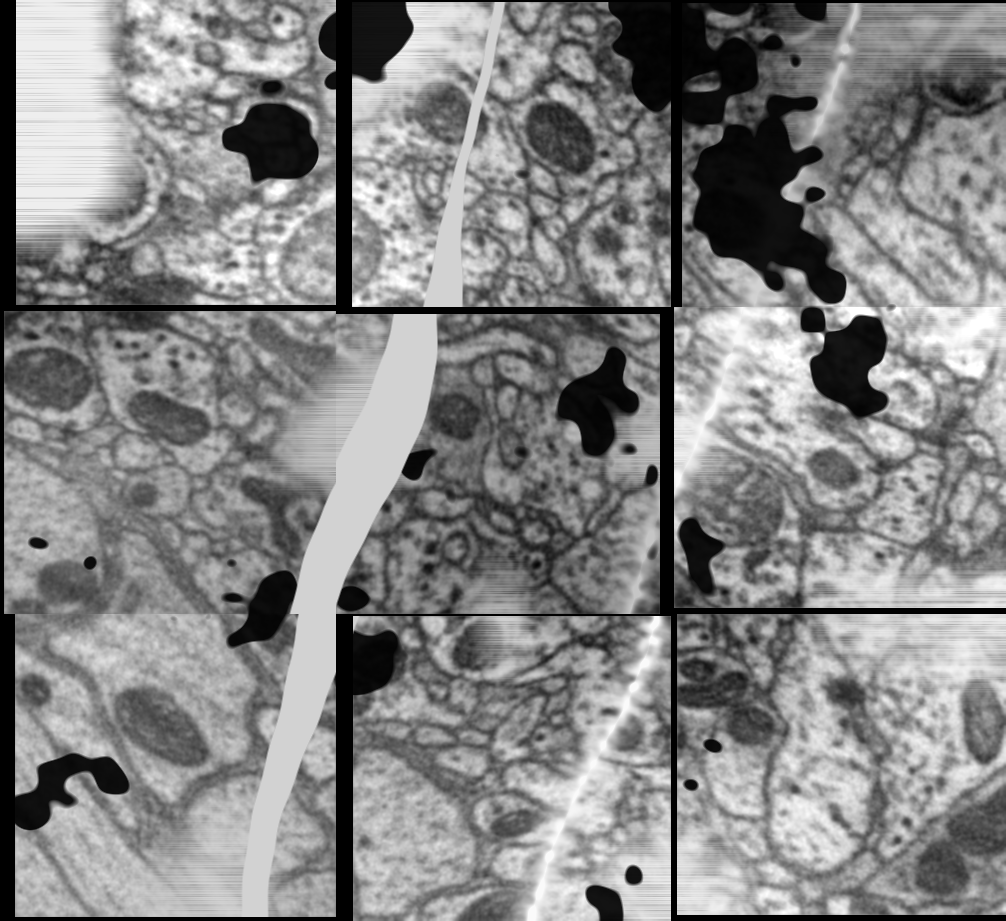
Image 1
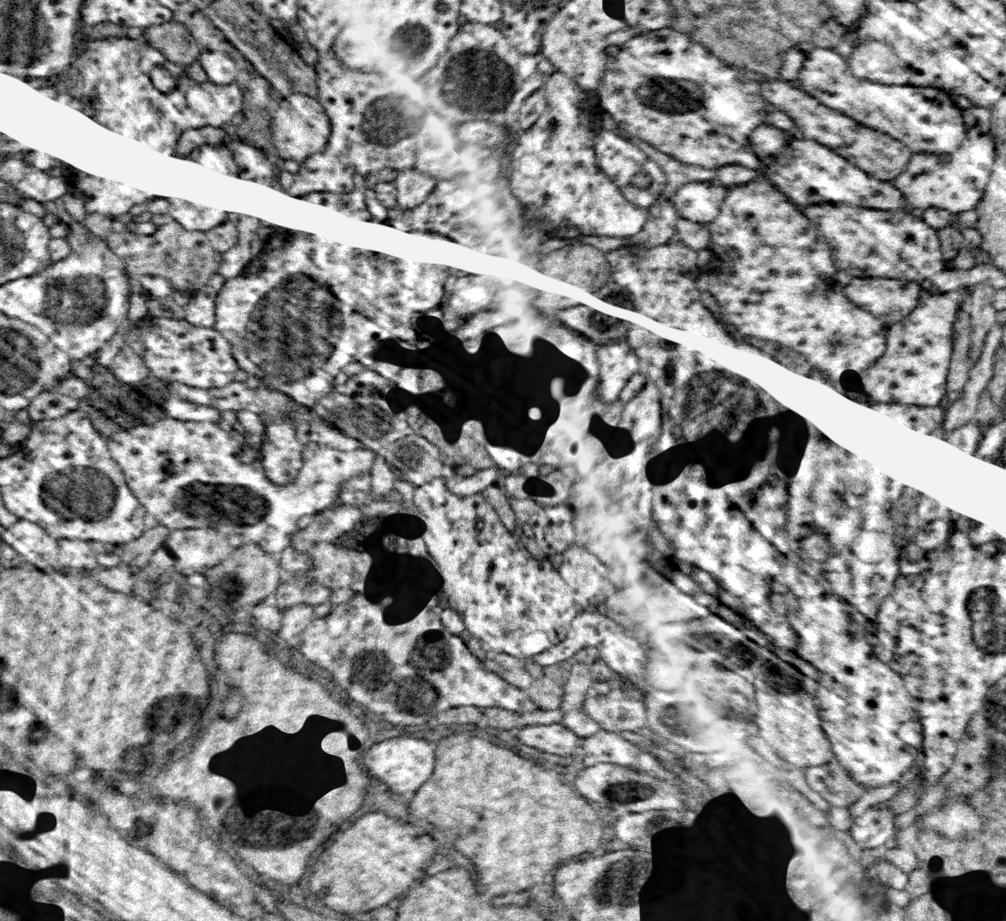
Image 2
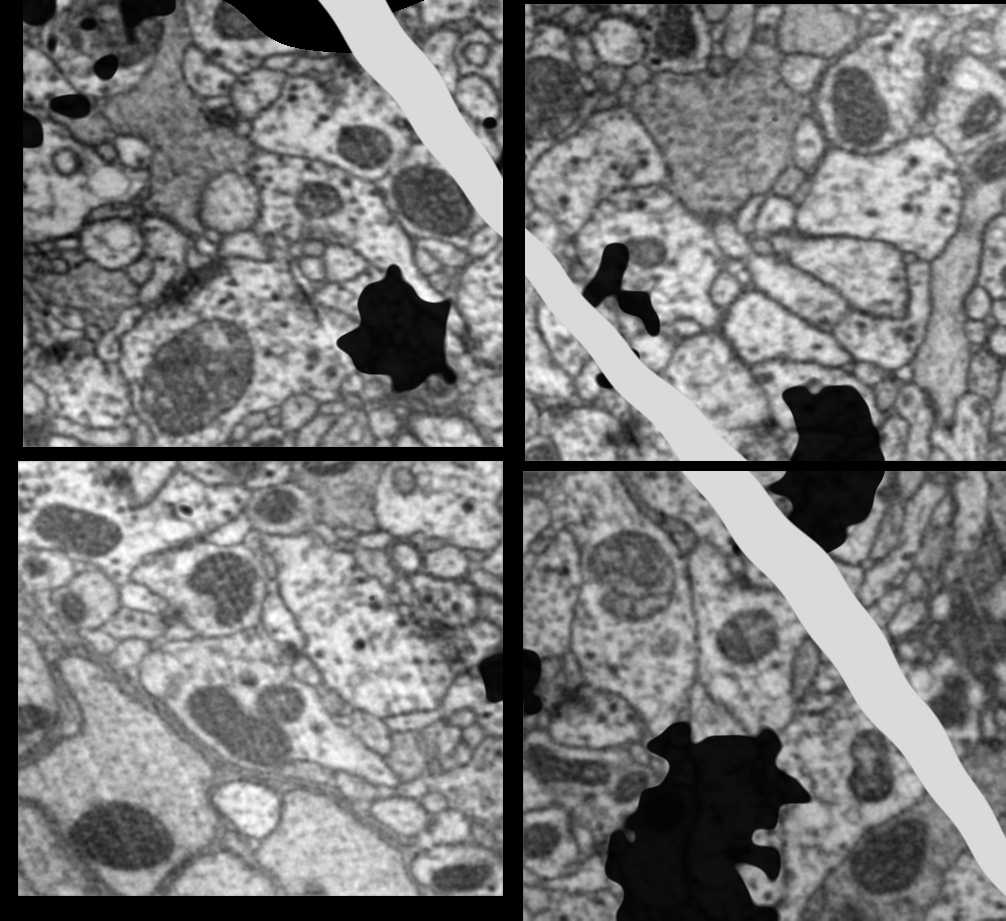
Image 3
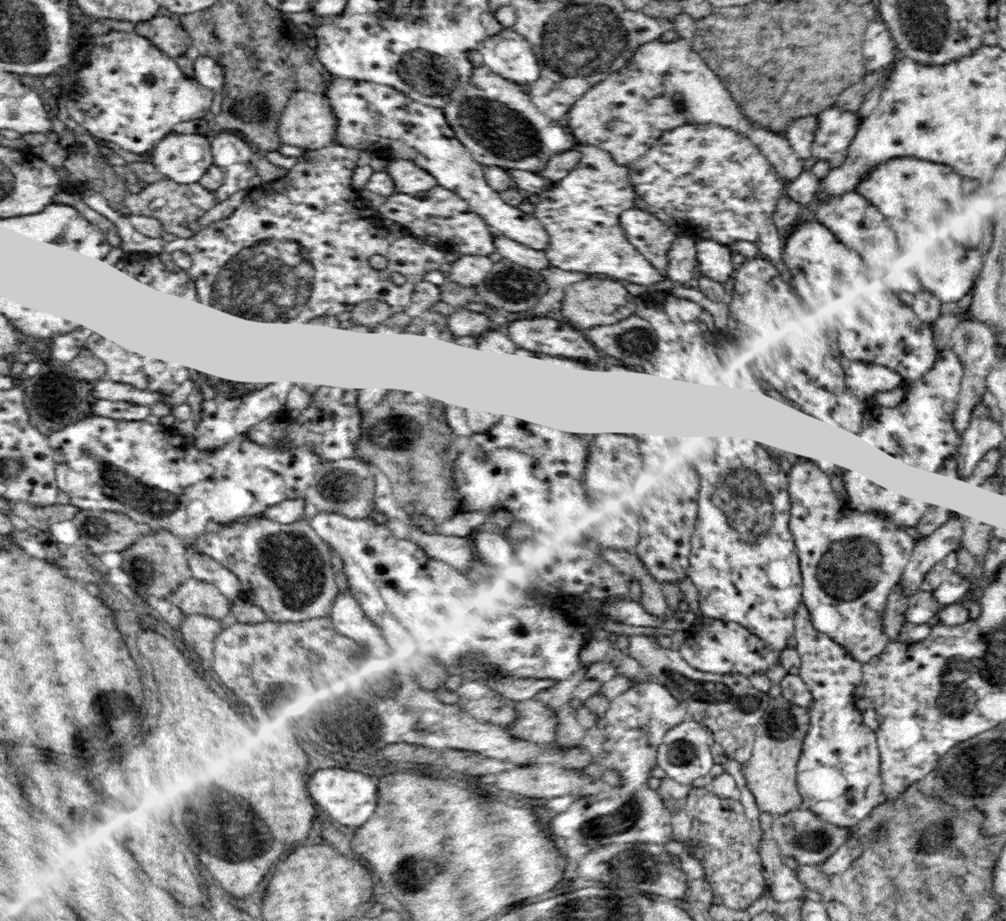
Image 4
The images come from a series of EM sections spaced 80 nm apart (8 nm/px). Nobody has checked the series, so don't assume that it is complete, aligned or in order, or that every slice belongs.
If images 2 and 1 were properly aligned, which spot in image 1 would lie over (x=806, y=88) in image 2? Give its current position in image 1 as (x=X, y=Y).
(x=855, y=209)

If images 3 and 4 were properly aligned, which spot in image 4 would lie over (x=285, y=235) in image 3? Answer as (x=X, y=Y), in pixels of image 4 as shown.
(x=345, y=150)

